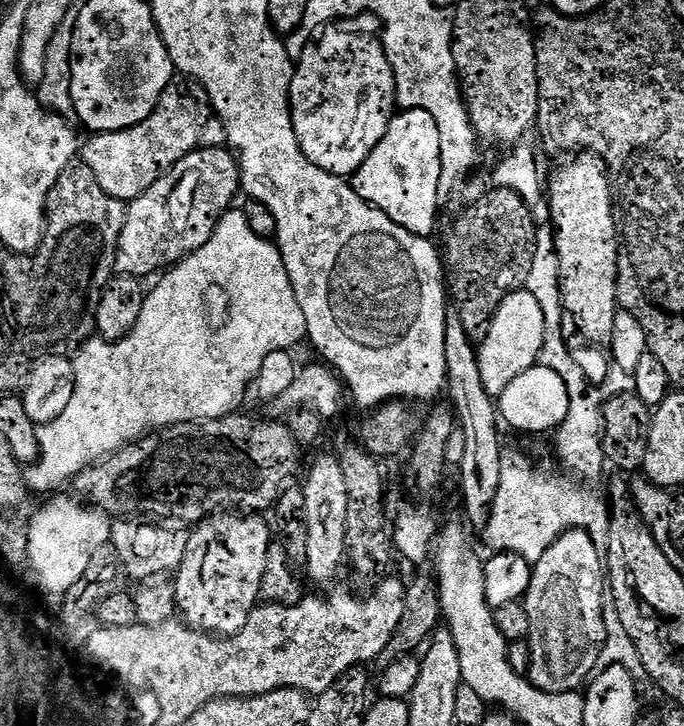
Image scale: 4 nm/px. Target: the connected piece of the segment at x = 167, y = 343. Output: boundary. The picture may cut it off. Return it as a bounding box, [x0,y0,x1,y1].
[34,211,308,492]

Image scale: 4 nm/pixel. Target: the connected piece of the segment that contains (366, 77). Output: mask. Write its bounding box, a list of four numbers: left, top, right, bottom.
[290,14,397,177]

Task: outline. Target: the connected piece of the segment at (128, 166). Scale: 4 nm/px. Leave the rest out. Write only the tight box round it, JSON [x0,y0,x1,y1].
[82,86,210,202]

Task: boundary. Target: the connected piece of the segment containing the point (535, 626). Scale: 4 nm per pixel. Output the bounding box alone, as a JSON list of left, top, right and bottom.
[522,531,606,692]

